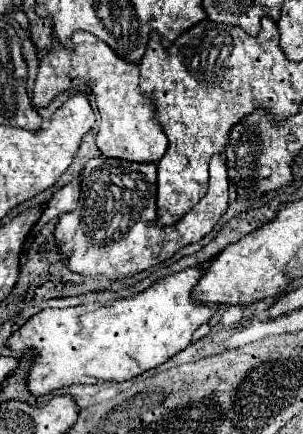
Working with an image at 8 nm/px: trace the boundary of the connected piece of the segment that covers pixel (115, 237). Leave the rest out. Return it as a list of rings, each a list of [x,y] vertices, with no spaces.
[[[220,154],[212,156],[210,160],[210,186],[206,196],[176,226],[160,228],[156,224],[156,166],[154,164],[136,164],[136,162],[100,156],[86,164],[80,176],[80,188],[82,188],[80,204],[74,212],[68,212],[58,220],[54,240],[70,272],[82,276],[104,276],[106,280],[130,278],[138,272],[148,270],[150,266],[156,266],[172,258],[184,246],[194,244],[202,240],[206,234],[210,234],[216,222],[220,220],[220,216],[228,208],[228,176],[226,176],[226,164]]]

